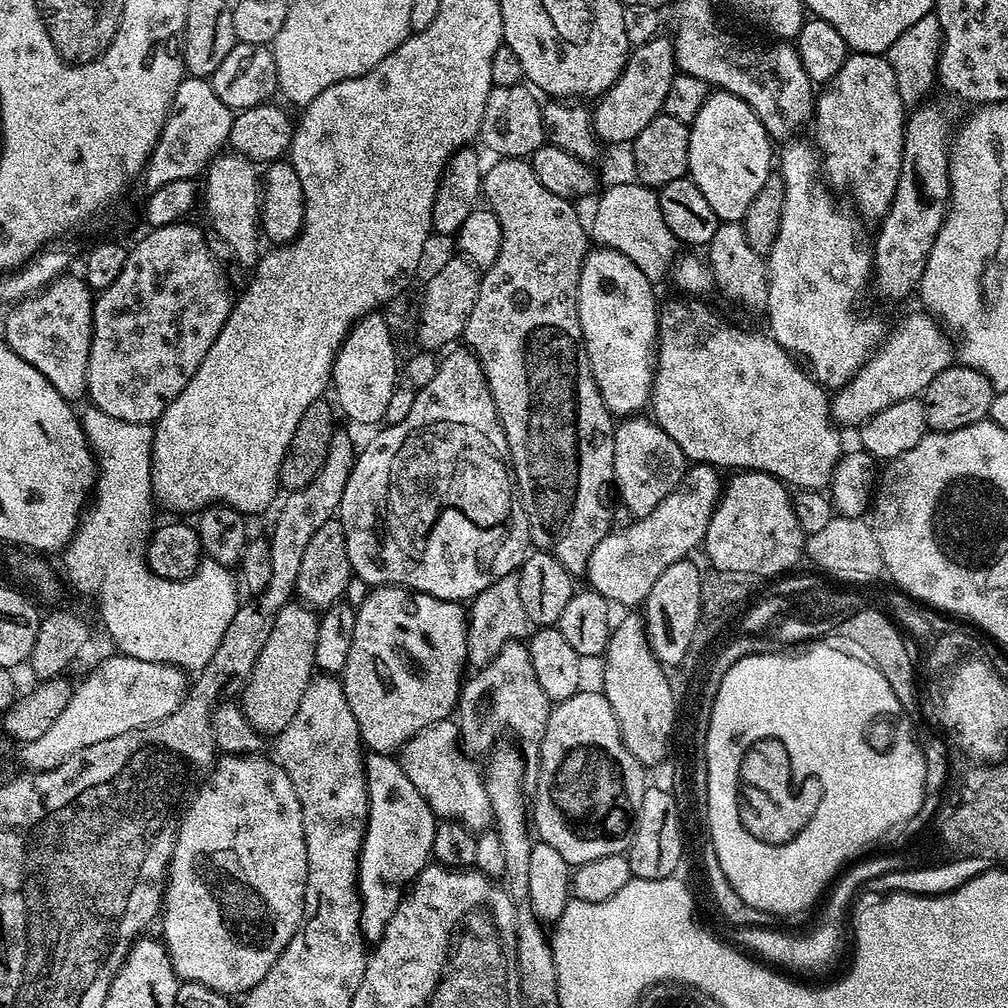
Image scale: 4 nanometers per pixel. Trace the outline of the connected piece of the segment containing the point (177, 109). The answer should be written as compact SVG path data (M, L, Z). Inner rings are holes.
M198 76L185 78L174 94L172 108L162 126L162 134L154 146L152 157L148 159L148 165L144 167L143 191L149 193L162 190L162 186L170 182L195 181L227 145L233 115L233 109L228 108L226 102L218 98L218 94L214 94L207 79Z

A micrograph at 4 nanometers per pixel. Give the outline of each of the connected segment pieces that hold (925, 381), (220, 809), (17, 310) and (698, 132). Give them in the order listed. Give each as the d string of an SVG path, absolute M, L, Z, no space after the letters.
M919 311L910 313L893 332L891 329L858 374L854 374L848 384L835 389L830 400L830 415L841 429L855 429L874 414L886 410L886 406L919 397L924 388L953 363L954 344L949 333L935 316Z
M264 754L221 755L212 765L212 771L209 772L204 783L195 789L190 803L183 809L180 828L176 831L176 845L168 863L162 901L162 921L164 920L162 943L168 949L168 956L172 960L176 975L181 981L202 982L202 986L210 986L212 990L218 990L223 996L229 998L236 998L236 995L239 997L241 994L248 993L254 986L258 986L258 982L266 978L270 966L278 962L282 950L286 950L290 938L294 938L300 923L304 920L304 891L307 877L308 863L306 862L306 838L302 826L302 806L298 802L298 794L286 770L282 770L282 766L276 763L275 759L268 757L267 760Z
M72 275L60 276L51 284L47 284L45 288L40 289L35 296L28 296L25 300L11 305L6 312L8 317L4 320L2 338L10 346L10 350L14 350L14 354L18 354L18 358L30 362L30 366L34 366L34 370L38 370L38 374L45 376L50 382L50 386L54 386L54 390L58 390L58 394L62 394L62 398L66 398L69 402L77 402L76 400L80 399L83 401L88 391L86 366L90 358L90 342L92 341L94 293L83 278L79 275Z
M723 90L713 91L706 98L702 110L692 119L688 129L688 176L702 190L706 202L714 209L714 214L722 222L743 221L746 210L750 210L750 202L762 190L762 185L768 176L774 172L774 152L772 156L774 141L768 131L762 126L762 122L746 106L742 98Z

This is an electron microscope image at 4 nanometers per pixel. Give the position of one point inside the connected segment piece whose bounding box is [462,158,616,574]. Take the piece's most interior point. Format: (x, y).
(523, 328)

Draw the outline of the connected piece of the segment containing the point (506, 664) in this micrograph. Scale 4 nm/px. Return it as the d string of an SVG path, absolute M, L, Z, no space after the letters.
M513 642L502 646L488 665L472 675L463 681L458 705L460 742L465 753L472 758L483 752L491 753L497 747L496 739L503 732L512 732L524 751L522 764L525 777L535 778L540 772L540 743L553 705L546 694L542 694L542 686L538 686L527 643Z

